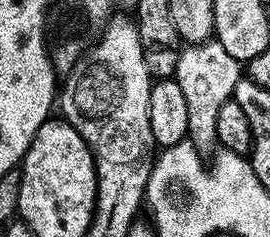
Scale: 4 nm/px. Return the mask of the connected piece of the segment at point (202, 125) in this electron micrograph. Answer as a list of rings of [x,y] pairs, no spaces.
[[[216,41],[191,43],[181,48],[175,78],[179,89],[183,89],[183,97],[187,100],[188,138],[198,149],[214,146],[217,143],[219,113],[226,101],[232,99],[235,85],[243,78],[242,64]]]

